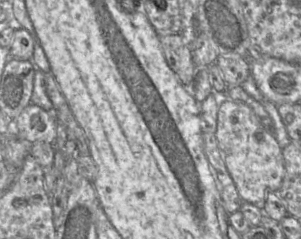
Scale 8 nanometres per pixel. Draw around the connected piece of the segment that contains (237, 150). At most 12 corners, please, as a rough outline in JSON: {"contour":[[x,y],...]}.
{"contour":[[226,100],[215,136],[244,203],[285,173],[282,149],[250,107]]}

